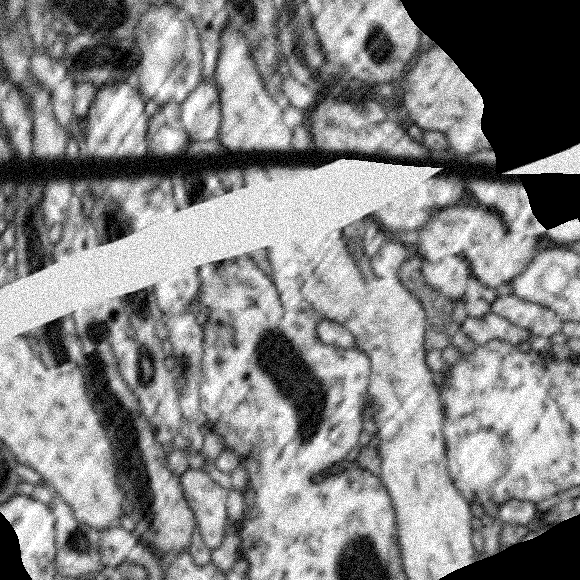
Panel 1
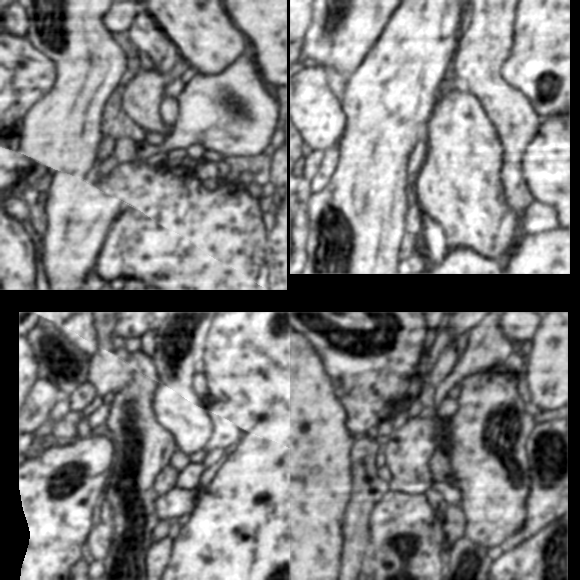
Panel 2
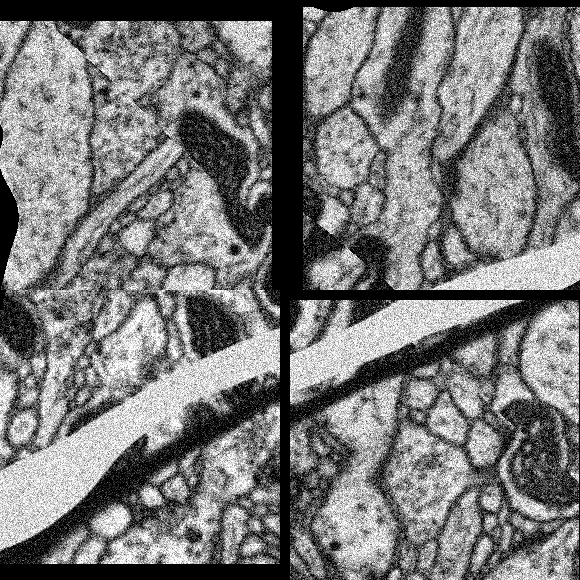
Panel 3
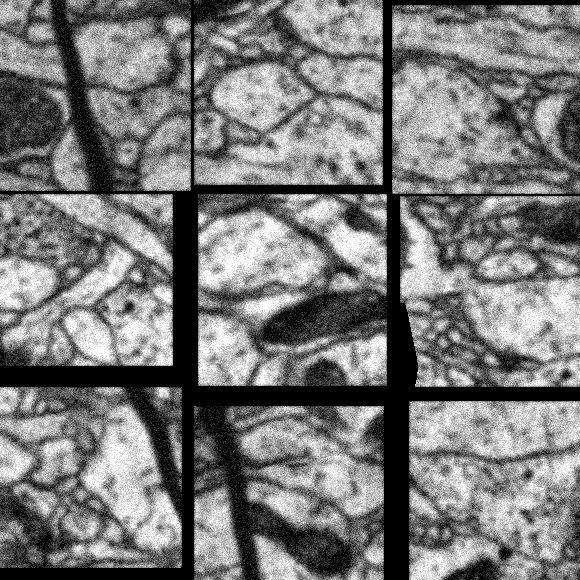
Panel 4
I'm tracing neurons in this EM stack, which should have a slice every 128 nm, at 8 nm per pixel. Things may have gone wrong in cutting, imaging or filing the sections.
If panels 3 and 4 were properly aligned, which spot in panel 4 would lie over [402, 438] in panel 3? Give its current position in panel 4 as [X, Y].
[222, 571]

